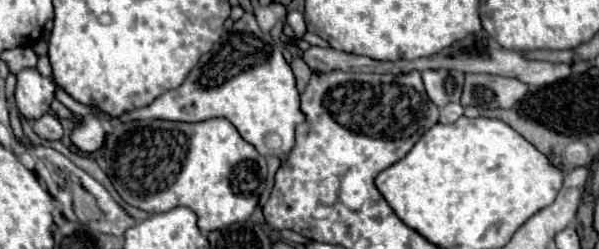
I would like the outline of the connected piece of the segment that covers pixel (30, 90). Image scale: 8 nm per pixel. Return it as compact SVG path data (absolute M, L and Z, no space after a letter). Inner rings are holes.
M26 68L18 72L16 102L18 110L26 120L38 120L42 114L50 112L50 102L54 100L56 84L52 78L44 78L36 68Z

